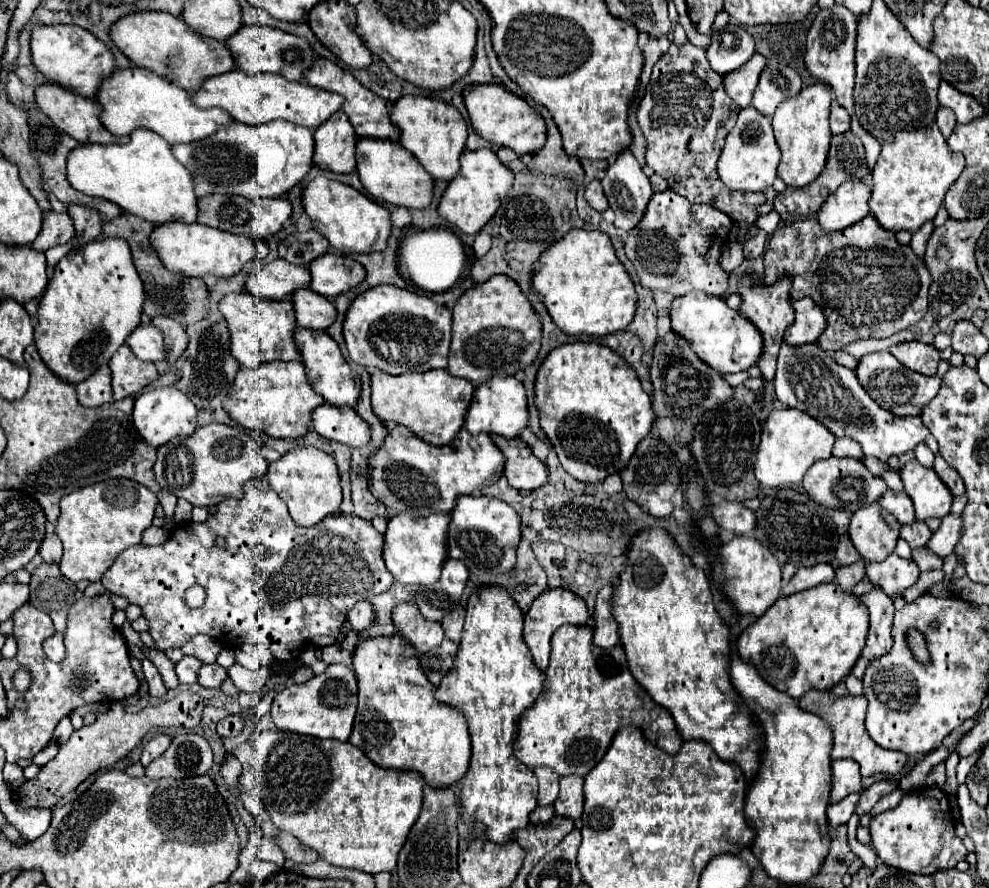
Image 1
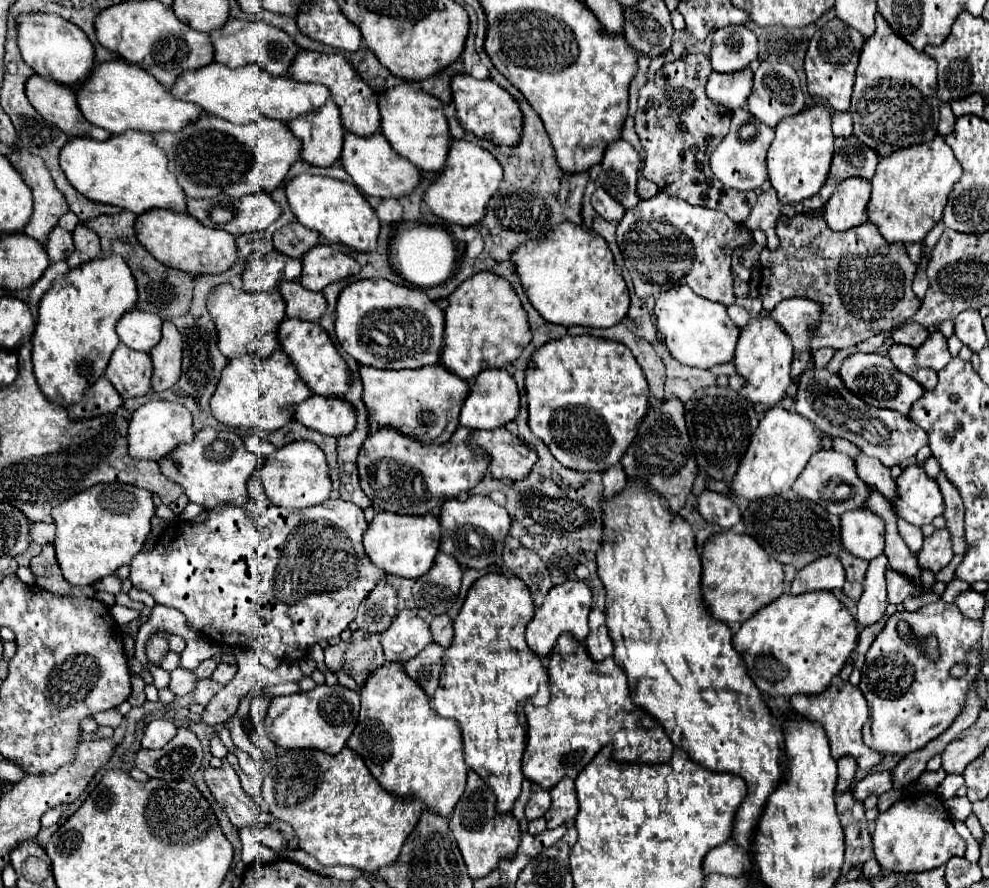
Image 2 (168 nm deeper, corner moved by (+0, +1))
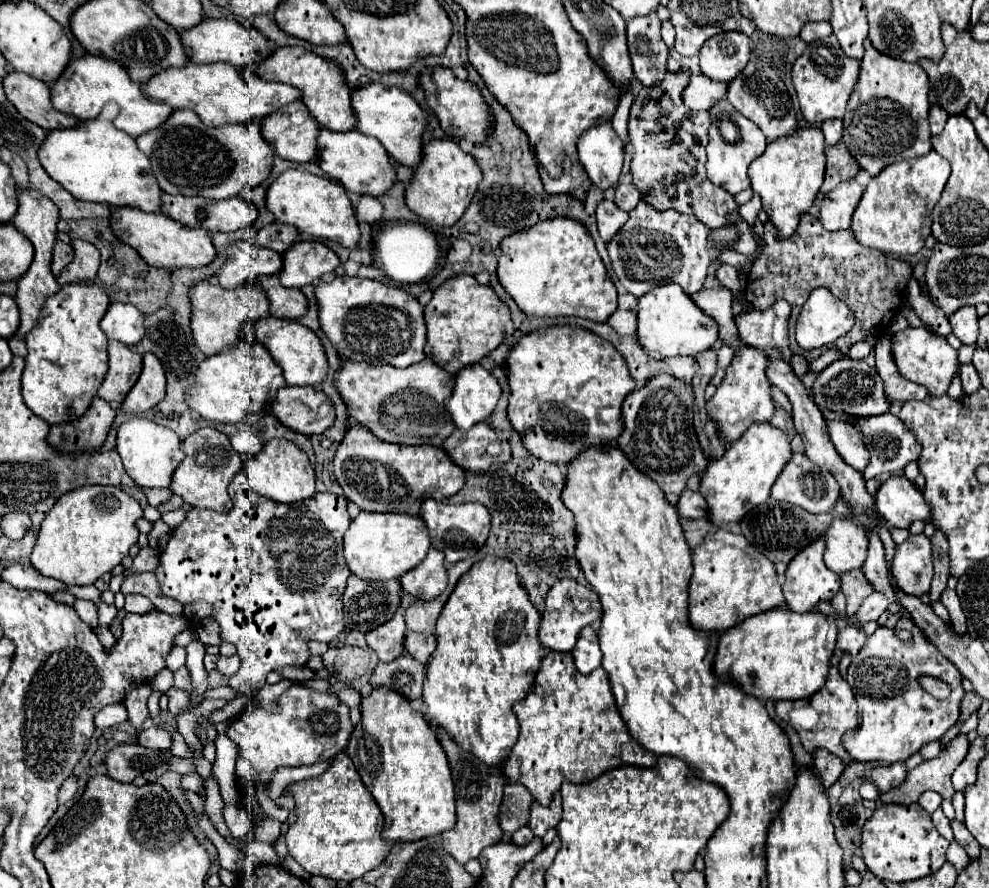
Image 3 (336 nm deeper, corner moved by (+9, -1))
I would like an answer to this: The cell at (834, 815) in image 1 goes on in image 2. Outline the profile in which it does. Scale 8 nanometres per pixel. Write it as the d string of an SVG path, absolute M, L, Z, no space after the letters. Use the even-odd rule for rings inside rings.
M875 771L869 773L867 777L863 777L855 787L853 793L861 799L865 799L867 795L881 795L885 791L893 789L893 773L891 771Z

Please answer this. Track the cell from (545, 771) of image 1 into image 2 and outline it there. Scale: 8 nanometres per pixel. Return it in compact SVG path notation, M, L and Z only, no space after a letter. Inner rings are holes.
M531 783L531 797L525 805L525 819L527 821L533 821L537 817L543 817L545 811L549 809L551 805L551 797L549 797L549 791L547 789L539 789L539 785Z

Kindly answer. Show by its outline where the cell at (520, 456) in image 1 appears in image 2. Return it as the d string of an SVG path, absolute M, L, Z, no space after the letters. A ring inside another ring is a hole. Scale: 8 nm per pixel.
M505 427L491 431L477 429L469 435L467 445L471 449L483 449L491 457L489 471L495 479L523 479L531 471L531 465L537 461L537 453Z

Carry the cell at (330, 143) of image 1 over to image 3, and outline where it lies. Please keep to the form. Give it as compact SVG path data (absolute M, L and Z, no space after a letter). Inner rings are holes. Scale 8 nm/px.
M294 101L262 121L262 135L274 143L276 155L292 163L316 159L320 129L302 101Z

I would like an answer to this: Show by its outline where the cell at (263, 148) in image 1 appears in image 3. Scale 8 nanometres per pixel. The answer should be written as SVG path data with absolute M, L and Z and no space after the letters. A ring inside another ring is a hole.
M178 109L162 127L136 137L142 153L152 161L154 173L164 193L200 195L206 199L230 199L242 195L246 187L260 185L260 169L270 175L274 145L262 137L260 123L206 127L190 109Z

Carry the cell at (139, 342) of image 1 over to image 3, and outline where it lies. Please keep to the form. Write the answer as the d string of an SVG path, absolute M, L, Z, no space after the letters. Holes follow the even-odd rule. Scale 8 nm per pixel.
M110 303L104 319L100 321L100 327L108 339L116 339L128 347L140 343L142 335L146 333L144 313L128 303Z

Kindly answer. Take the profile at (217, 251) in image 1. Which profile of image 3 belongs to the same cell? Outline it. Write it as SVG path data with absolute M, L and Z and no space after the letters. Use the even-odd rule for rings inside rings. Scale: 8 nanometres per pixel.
M122 207L122 209L114 209L110 221L112 221L114 235L122 239L122 243L134 247L138 255L152 267L194 269L194 267L206 267L216 259L216 247L208 231L186 227L164 213L146 213L146 211L138 211L136 207Z

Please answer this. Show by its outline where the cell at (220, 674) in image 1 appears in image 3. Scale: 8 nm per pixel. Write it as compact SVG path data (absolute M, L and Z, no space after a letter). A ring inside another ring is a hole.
M234 655L234 657L220 657L216 669L218 669L222 675L228 675L228 677L230 677L230 675L234 675L234 673L240 669L240 665L242 665L240 655Z

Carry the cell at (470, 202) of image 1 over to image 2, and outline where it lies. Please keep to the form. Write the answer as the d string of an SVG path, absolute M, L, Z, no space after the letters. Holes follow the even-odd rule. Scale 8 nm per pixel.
M463 139L453 141L449 147L445 165L439 177L427 187L423 201L433 215L449 223L469 227L479 223L479 217L483 217L483 213L487 211L487 199L491 193L497 191L501 177L503 177L503 169L489 151L485 151L483 147L471 141L463 141Z

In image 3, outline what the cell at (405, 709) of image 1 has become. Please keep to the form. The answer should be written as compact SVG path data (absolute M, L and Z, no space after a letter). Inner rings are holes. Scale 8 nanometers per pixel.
M372 687L372 691L362 697L360 711L362 721L354 727L346 753L354 761L364 785L374 795L384 813L386 823L382 837L386 841L416 841L452 829L456 821L454 783L446 753L438 743L434 727L424 719L420 711L412 709L408 699L402 699L402 695L390 691L390 687Z

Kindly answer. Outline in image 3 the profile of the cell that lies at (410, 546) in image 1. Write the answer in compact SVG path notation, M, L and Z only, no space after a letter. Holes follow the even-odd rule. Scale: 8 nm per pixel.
M360 511L360 515L356 519L352 519L348 531L344 533L344 555L346 555L346 563L350 567L350 571L366 581L374 581L374 579L400 579L406 571L412 571L414 567L418 567L418 563L422 563L422 559L426 557L430 549L430 535L428 535L428 527L420 517L412 517L412 515L398 515L398 513L368 513L368 511Z

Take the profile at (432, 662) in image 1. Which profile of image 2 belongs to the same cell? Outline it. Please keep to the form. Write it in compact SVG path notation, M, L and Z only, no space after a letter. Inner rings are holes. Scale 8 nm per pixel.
M429 643L419 655L403 663L403 671L421 685L421 689L427 693L431 699L437 685L439 685L439 675L441 675L441 663L443 663L443 647Z

